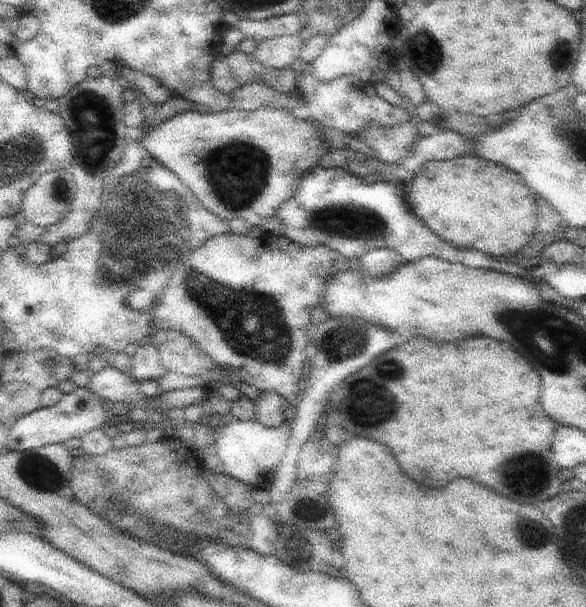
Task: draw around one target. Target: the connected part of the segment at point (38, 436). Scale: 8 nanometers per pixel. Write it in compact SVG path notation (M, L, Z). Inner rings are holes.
M77 387L54 406L41 407L36 412L20 418L8 434L8 450L21 452L52 444L65 444L72 438L82 439L88 432L103 428L110 414L104 410L103 401L86 387Z

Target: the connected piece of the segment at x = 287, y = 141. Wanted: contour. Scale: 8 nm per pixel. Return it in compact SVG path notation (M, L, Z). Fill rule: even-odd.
M262 106L254 111L232 108L212 114L188 111L159 121L159 124L156 122L154 125L146 122L148 132L143 134L140 144L174 172L212 214L228 222L242 218L252 227L266 229L269 219L296 195L302 176L312 166L317 166L326 154L324 132L318 128L318 123L301 120L289 110Z

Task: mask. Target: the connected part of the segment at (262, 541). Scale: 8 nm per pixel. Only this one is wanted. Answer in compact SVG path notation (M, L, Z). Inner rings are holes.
M255 503L250 510L251 520L251 548L271 556L275 554L275 545L279 536L278 527L266 516L264 506Z

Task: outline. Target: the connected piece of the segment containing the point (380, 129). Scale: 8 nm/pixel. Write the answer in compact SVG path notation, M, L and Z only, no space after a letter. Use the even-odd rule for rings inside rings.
M410 121L394 127L366 124L366 130L358 136L368 147L376 151L378 160L396 165L400 165L400 158L412 155L410 146L414 146L420 137L420 128Z

